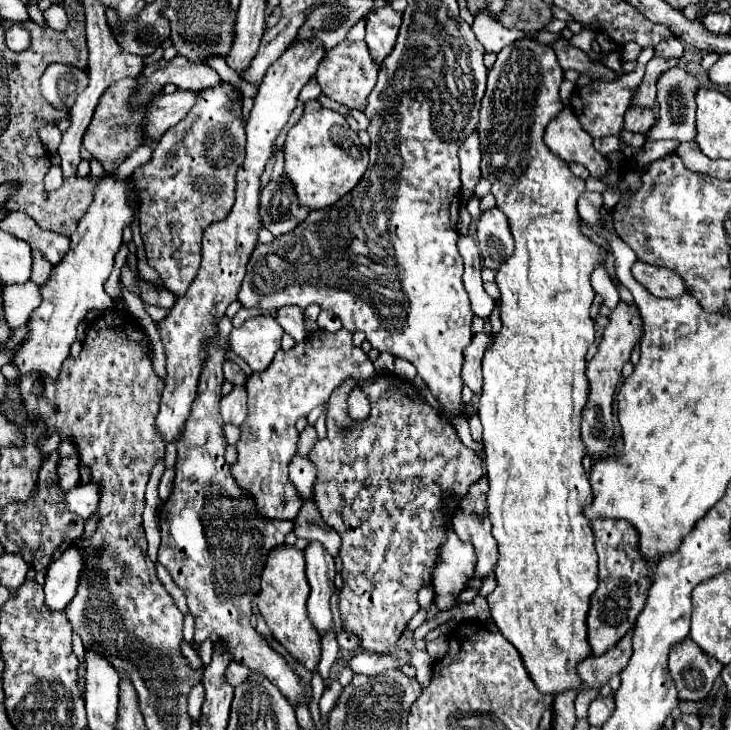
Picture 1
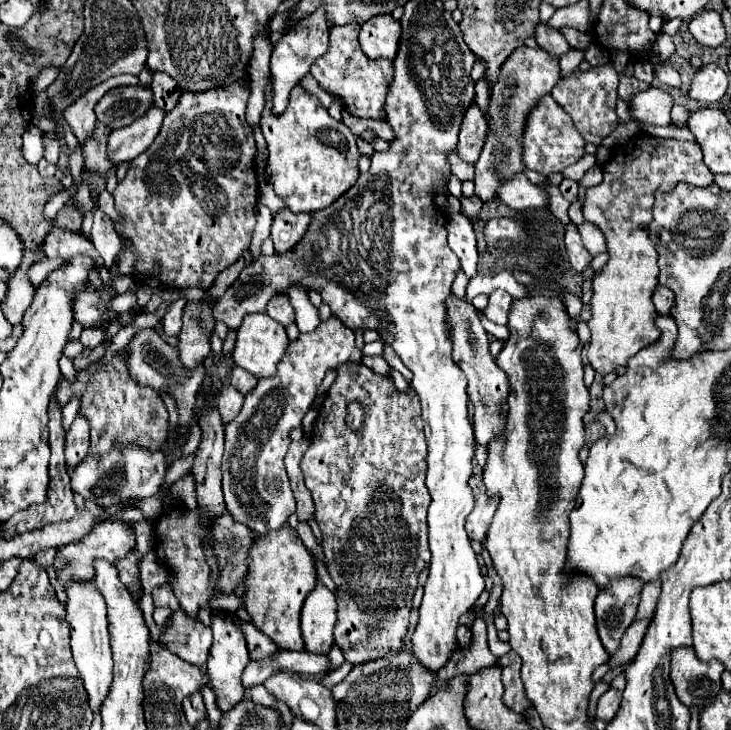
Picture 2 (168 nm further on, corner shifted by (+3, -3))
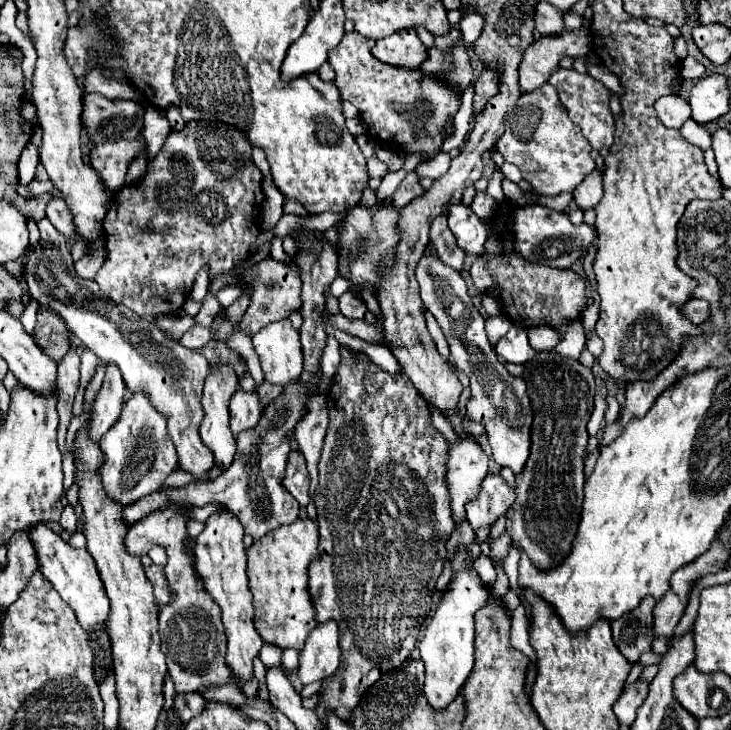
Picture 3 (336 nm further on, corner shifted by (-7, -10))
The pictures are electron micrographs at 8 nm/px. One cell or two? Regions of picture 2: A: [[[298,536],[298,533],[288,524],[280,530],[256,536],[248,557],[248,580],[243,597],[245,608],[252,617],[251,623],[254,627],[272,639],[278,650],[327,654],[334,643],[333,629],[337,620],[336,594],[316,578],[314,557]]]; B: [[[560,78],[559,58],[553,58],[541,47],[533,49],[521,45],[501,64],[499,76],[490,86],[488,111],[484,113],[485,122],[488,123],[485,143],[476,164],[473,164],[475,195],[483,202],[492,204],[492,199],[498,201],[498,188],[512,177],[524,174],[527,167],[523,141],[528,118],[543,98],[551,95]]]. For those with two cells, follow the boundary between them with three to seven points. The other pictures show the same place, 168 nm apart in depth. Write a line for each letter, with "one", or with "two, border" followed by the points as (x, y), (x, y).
A: two, border (318, 579), (305, 597), (299, 614), (301, 637), (305, 650)
B: one

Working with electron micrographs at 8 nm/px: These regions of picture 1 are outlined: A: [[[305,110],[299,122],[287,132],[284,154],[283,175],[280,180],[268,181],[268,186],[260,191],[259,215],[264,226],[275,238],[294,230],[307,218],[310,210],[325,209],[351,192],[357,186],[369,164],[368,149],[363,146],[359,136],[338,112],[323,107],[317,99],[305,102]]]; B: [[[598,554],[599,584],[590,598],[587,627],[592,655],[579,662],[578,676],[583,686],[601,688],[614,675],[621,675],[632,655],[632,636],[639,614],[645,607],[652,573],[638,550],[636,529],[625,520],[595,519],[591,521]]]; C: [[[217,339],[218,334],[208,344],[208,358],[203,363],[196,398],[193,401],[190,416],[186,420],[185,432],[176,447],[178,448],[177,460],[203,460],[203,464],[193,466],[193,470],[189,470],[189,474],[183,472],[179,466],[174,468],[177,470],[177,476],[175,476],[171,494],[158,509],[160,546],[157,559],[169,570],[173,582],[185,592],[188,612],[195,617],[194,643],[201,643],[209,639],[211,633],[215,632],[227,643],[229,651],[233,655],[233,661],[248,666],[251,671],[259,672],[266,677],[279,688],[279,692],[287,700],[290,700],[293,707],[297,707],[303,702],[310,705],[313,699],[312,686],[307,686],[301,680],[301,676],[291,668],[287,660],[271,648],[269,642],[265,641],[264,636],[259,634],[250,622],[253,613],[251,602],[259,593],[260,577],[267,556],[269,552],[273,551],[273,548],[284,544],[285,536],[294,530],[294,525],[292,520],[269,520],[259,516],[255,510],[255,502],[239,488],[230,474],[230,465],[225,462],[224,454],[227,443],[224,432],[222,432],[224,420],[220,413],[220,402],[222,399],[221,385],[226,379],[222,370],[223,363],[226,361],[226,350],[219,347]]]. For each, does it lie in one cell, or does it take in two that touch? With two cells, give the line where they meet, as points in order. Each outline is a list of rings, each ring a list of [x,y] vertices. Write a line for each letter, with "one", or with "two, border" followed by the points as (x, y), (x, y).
A: two, border (282, 178), (285, 177), (291, 182), (296, 199), (309, 210)
B: two, border (633, 629), (609, 649), (599, 655), (592, 655)
C: one

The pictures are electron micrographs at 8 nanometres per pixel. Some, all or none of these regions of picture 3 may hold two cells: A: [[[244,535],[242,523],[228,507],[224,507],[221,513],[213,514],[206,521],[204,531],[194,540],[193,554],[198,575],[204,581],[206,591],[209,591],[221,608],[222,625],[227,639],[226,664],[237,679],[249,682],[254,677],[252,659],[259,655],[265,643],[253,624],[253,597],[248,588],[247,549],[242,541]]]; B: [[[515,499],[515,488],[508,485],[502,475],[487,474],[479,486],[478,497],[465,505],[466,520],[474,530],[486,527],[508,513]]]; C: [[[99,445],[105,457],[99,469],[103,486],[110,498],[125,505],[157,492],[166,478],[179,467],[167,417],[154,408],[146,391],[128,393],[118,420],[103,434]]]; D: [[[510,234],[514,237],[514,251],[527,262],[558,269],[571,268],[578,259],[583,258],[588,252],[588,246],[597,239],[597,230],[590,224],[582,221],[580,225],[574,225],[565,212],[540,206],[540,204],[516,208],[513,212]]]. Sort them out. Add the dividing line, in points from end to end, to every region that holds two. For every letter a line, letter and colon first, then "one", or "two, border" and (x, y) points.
A: one
B: one
C: one
D: one

